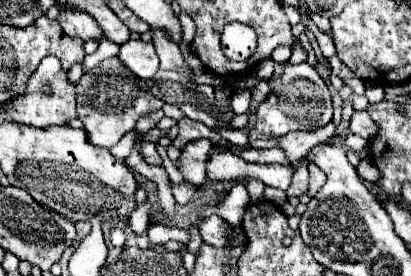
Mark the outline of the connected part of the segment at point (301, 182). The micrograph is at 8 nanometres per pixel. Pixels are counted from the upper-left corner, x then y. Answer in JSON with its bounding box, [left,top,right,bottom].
[286,162,308,197]

